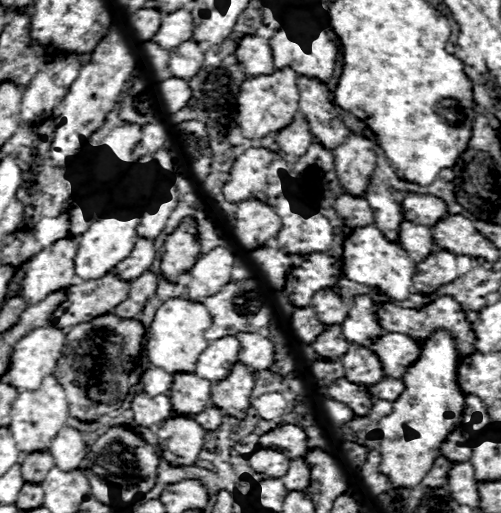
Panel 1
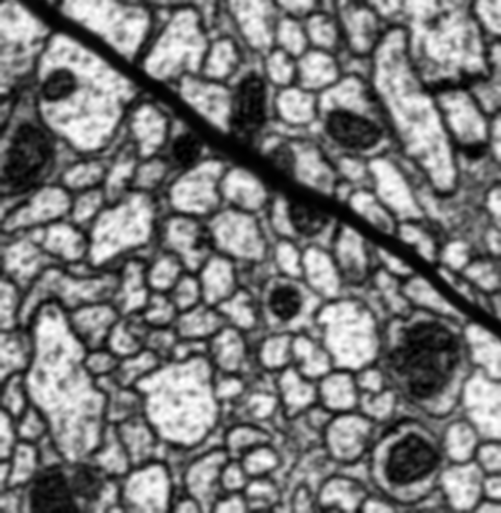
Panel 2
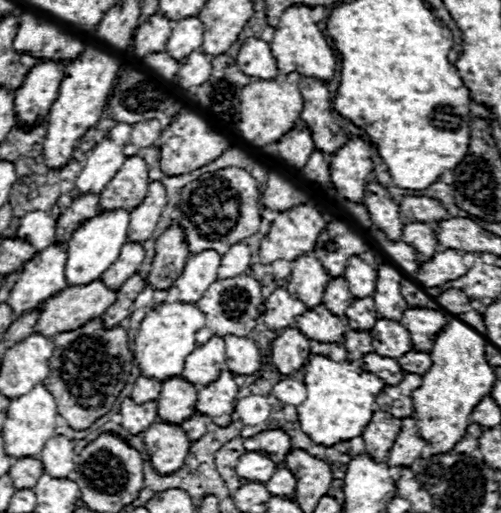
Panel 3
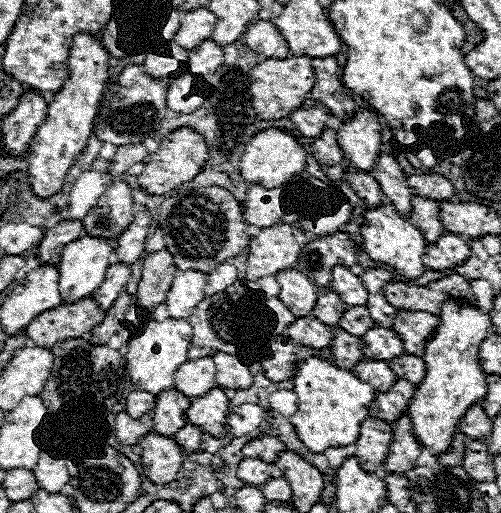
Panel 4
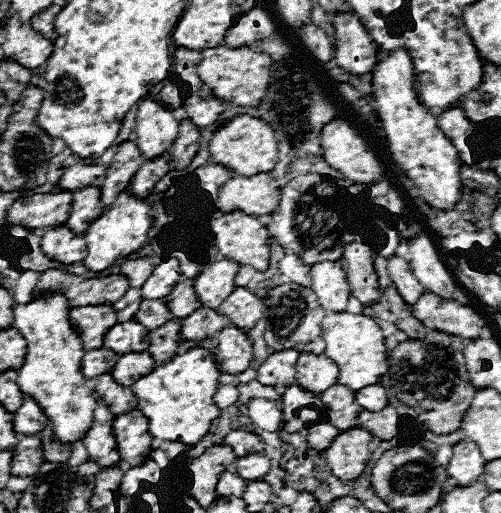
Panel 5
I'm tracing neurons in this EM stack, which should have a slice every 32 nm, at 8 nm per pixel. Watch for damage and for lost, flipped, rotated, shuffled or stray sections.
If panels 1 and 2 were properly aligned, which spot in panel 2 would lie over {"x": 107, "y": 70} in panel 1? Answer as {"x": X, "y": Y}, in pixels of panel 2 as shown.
{"x": 406, "y": 99}

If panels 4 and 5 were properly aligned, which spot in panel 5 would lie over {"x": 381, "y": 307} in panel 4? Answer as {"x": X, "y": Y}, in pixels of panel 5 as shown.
{"x": 127, "y": 302}

